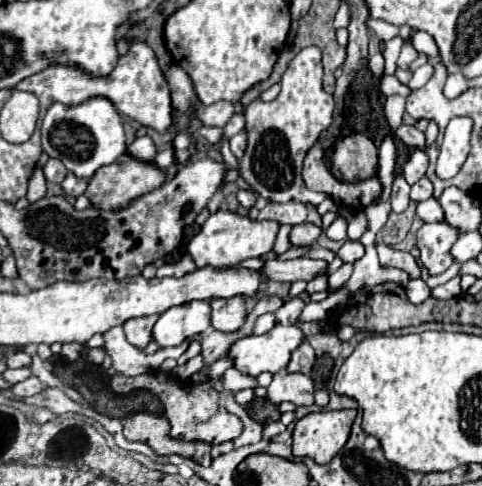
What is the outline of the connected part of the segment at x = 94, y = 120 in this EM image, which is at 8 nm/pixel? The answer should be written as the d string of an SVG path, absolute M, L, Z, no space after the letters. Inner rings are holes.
M94 97L76 107L54 103L42 121L42 147L50 157L60 159L76 177L90 179L96 169L114 163L126 153L124 127L118 111L104 97Z

